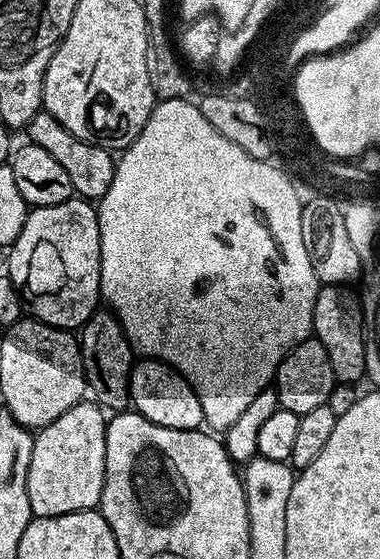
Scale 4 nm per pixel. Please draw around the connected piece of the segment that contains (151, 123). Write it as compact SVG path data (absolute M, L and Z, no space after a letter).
M183 97L170 99L169 101L160 101L153 107L152 113L146 119L146 123L142 127L139 135L128 144L127 149L119 154L118 160L116 161L114 179L110 183L106 195L99 198L98 201L98 212L100 215L100 295L103 304L111 312L115 313L116 318L120 320L120 325L124 328L124 334L126 334L128 341L132 344L133 350L140 352L141 349L144 352L141 354L145 358L165 361L166 364L177 369L194 387L194 395L198 395L198 403L202 403L204 425L212 431L223 431L230 427L230 423L234 423L234 419L238 419L238 415L242 415L242 411L246 411L246 406L254 400L254 395L258 395L258 391L267 389L273 384L276 368L280 366L282 359L288 353L289 349L305 341L312 333L312 316L314 315L314 303L316 302L318 292L318 282L314 275L314 267L310 267L310 255L306 255L306 243L302 243L302 207L296 206L295 194L292 193L291 185L288 185L283 168L271 160L252 157L246 151L242 151L242 147L230 143L230 139L226 139L226 135L214 131L214 127L210 127L210 123L206 123L206 115L202 115L199 104L192 102L191 105L190 102L191 100Z

